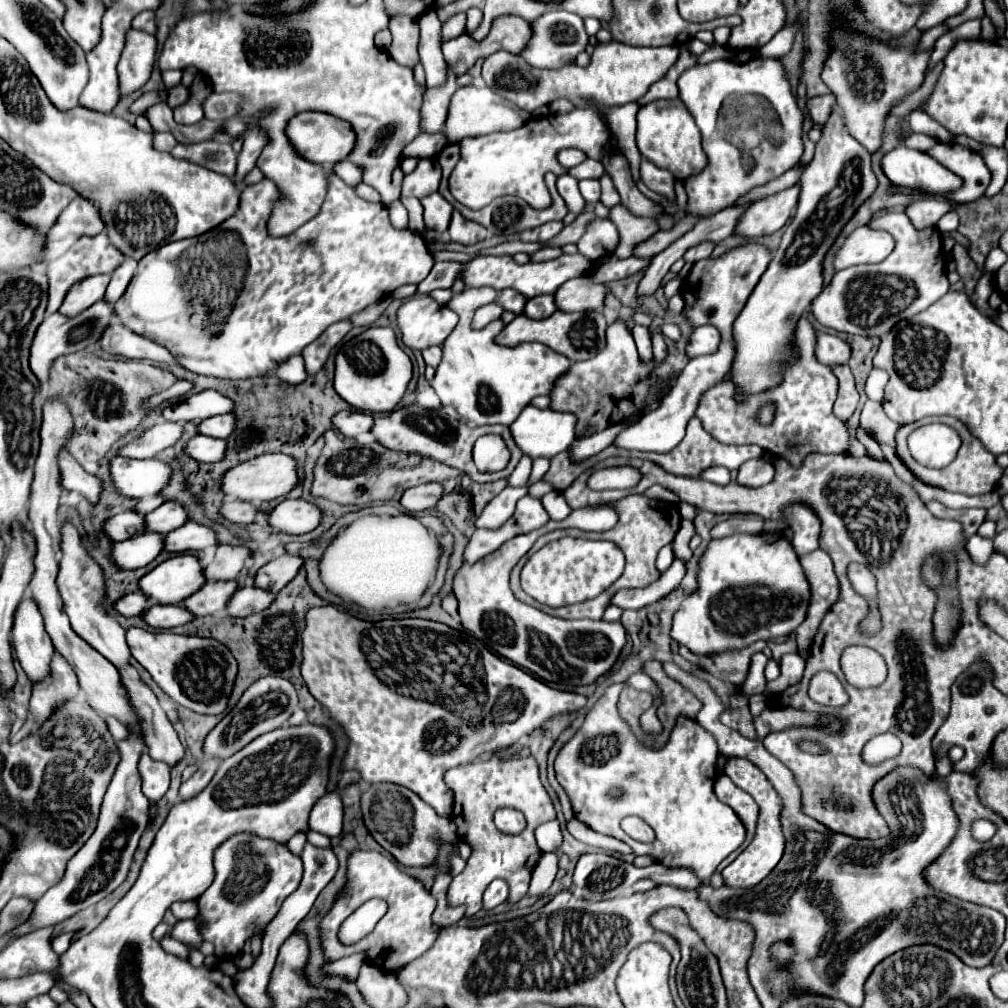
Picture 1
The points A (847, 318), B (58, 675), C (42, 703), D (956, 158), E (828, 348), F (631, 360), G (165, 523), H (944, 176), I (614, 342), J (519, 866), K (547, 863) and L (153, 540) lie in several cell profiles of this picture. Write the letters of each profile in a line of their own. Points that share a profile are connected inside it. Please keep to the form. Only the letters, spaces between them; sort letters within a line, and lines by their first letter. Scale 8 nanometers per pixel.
A
B C
D
E
F I
G
H
J
K
L

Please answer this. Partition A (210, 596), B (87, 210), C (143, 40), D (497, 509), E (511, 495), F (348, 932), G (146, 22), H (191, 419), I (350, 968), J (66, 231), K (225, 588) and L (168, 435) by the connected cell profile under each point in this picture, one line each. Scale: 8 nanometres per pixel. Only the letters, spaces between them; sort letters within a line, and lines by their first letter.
A K
B J
C
D E
F
G
H
I
L

